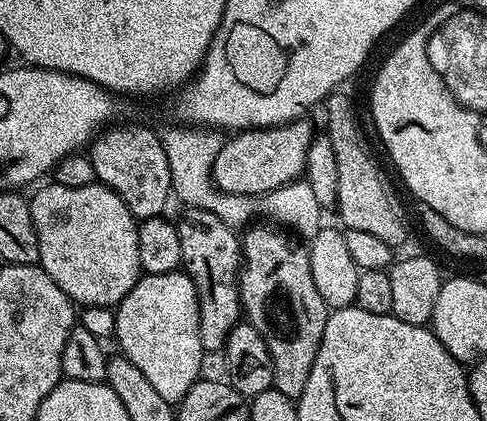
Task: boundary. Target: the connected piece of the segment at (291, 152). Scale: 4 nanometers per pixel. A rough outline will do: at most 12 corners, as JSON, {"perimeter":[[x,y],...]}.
{"perimeter":[[310,118],[232,134],[213,182],[266,196],[307,170]]}

